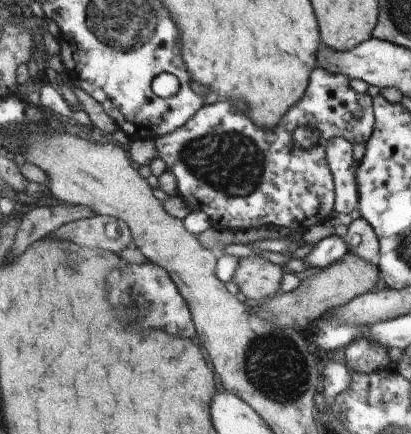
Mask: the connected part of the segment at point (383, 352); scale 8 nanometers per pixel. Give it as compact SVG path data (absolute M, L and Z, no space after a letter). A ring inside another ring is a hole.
M361 337L352 340L345 347L344 362L351 374L353 371L369 374L376 370L387 369L395 361L390 357L390 349L387 345Z

